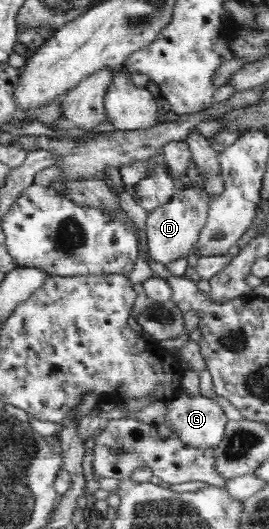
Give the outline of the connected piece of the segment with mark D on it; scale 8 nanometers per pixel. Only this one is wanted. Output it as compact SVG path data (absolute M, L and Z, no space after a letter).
M192 186L178 187L177 193L166 203L147 215L147 255L152 261L168 266L171 262L187 257L199 241L201 230L207 221L209 195Z

